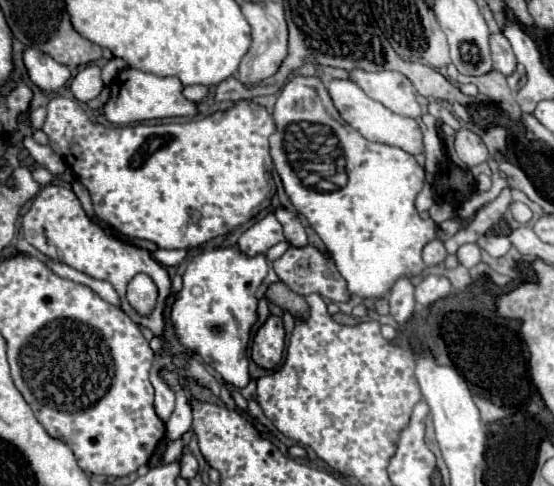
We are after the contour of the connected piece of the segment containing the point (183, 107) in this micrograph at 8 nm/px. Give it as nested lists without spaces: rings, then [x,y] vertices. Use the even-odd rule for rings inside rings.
[[[124,68],[110,84],[110,100],[104,106],[104,116],[108,122],[114,124],[132,124],[142,120],[158,120],[158,118],[174,118],[174,116],[196,116],[198,108],[194,102],[184,98],[182,88],[184,86],[176,76],[160,78],[136,68]]]

